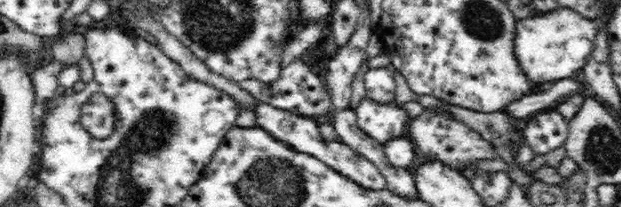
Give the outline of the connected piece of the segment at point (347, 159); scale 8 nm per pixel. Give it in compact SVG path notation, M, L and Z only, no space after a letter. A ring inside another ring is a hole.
M268 103L257 104L254 107L254 112L257 126L270 132L275 138L289 144L295 150L322 160L327 166L334 168L335 171L347 176L365 189L379 191L386 188L386 179L375 164L362 157L358 152L353 151L339 139L326 141L321 136L319 125L315 121L306 116L300 116L290 111L273 107Z

